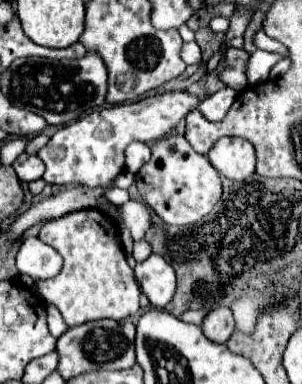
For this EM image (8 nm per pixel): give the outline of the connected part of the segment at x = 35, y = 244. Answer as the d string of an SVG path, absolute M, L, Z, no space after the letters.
M27 238L21 242L17 254L17 268L21 274L31 276L35 282L49 280L61 272L63 258L51 246L43 244L39 238Z

